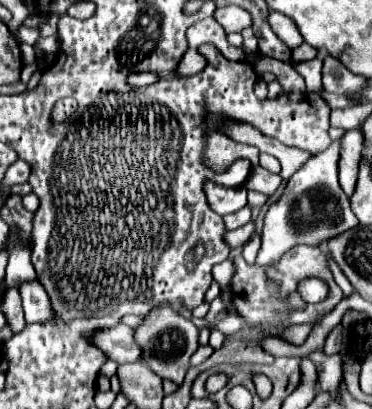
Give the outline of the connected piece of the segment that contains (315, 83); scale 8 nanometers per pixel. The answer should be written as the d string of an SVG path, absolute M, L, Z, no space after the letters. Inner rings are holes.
M323 52L309 60L309 62L291 62L291 66L305 78L307 92L323 92L321 88L321 64L323 64Z

